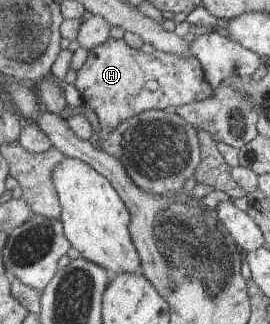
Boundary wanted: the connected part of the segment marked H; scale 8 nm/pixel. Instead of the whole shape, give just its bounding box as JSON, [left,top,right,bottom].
[74,38,213,135]

